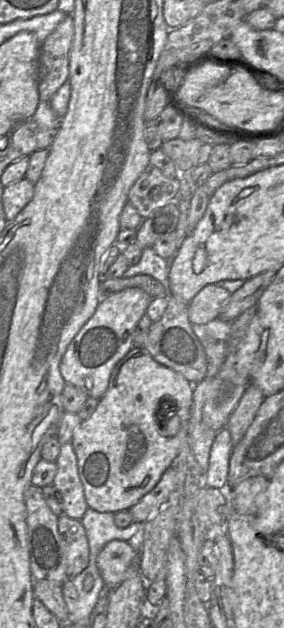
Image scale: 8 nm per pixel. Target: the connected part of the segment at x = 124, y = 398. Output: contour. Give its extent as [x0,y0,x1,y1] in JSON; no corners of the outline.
[71,345,194,513]

